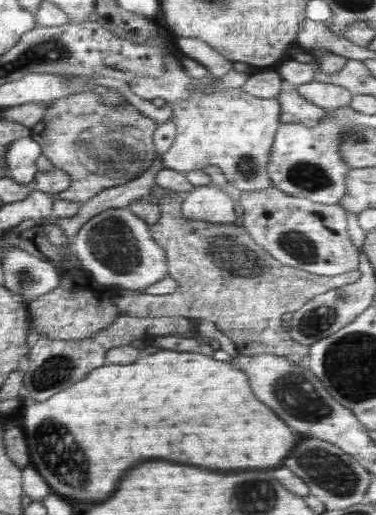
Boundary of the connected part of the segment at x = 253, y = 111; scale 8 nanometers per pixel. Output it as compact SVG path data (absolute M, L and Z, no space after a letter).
M180 37L175 49L207 67L207 76L202 79L190 77L179 63L177 53L173 52L165 59L167 70L163 75L137 77L135 82L128 83L138 97L159 96L171 107L176 139L172 147L160 155L162 169L188 173L214 165L219 166L229 183L241 191L262 191L272 186L266 161L281 124L279 101L276 98L256 98L240 87L213 94L192 93L192 87L212 87L214 79L232 69L232 62L198 38Z

